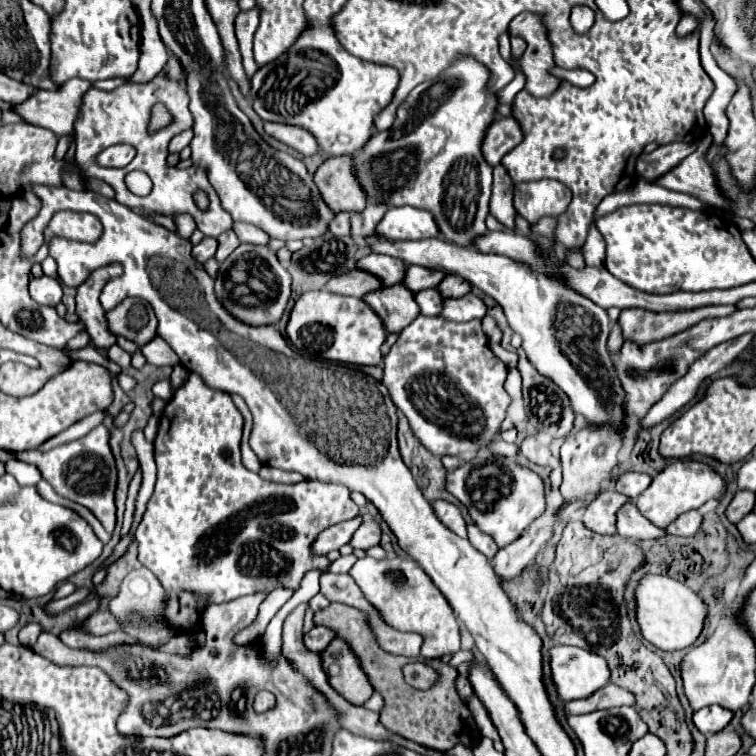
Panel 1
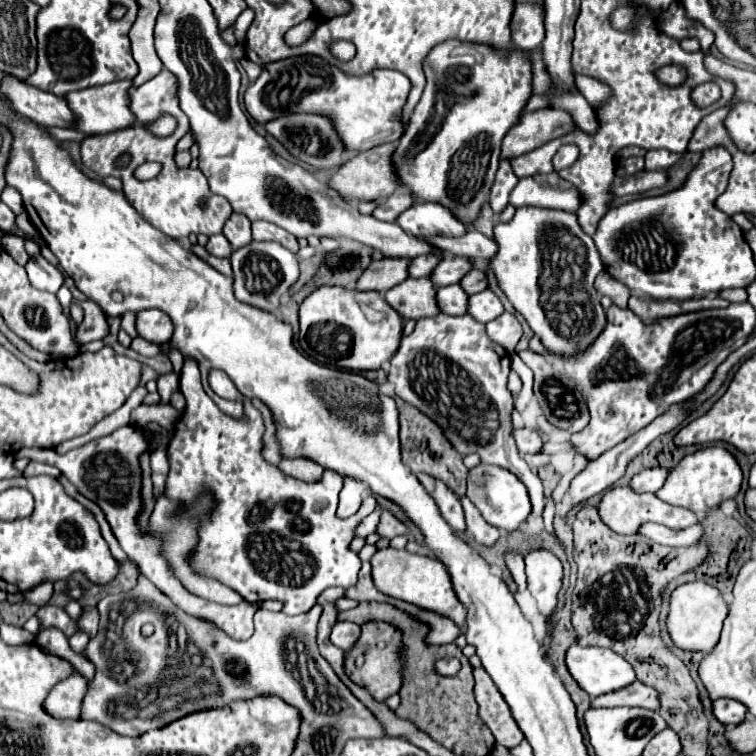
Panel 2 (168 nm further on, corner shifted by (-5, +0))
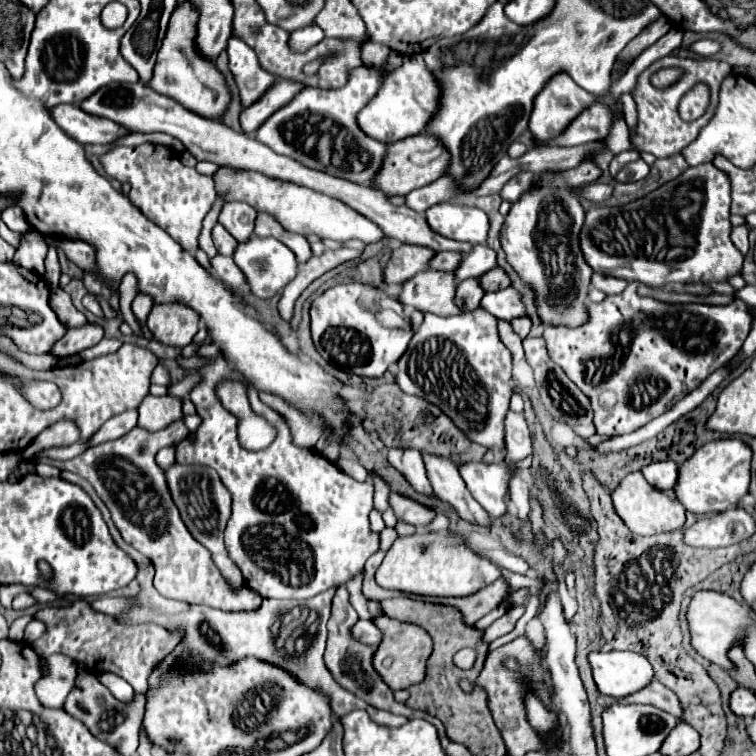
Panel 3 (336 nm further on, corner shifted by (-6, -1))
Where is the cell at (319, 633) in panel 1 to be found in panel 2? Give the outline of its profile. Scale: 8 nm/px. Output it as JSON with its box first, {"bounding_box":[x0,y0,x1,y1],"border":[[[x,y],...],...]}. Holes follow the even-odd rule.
{"bounding_box":[331,621,361,651],"border":[[[339,621],[331,631],[331,643],[343,651],[349,651],[359,635],[361,635],[359,625],[349,623],[349,621]]]}

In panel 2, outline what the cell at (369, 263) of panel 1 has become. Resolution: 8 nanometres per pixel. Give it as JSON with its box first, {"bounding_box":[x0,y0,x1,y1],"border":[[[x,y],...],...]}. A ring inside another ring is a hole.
{"bounding_box":[409,253,441,277],"border":[[[427,253],[423,257],[415,257],[409,265],[409,275],[411,277],[427,277],[433,273],[433,269],[437,267],[439,261],[441,261],[441,257],[433,255],[433,253]]]}

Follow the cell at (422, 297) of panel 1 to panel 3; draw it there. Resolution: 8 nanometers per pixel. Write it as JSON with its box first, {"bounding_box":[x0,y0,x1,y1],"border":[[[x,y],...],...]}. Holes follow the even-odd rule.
{"bounding_box":[456,278,484,310],"border":[[[470,278],[470,280],[462,280],[458,282],[458,288],[456,288],[456,306],[460,310],[476,310],[480,306],[480,300],[482,300],[482,294],[484,290],[478,286],[478,280],[476,278]]]}

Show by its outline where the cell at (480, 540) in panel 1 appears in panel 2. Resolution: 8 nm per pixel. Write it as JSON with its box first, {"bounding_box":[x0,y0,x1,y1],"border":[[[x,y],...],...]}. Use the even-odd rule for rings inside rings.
{"bounding_box":[457,495,499,545],"border":[[[457,495],[457,499],[461,501],[463,511],[465,511],[467,533],[471,533],[471,535],[477,539],[477,543],[481,543],[481,545],[493,545],[493,543],[499,539],[499,529],[493,527],[493,525],[489,525],[489,523],[481,517],[479,509],[467,499],[467,495],[463,495],[463,497]]]}

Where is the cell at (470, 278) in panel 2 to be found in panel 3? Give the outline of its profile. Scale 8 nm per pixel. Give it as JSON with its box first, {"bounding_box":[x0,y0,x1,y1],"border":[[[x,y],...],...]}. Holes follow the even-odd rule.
{"bounding_box":[478,268,510,292],"border":[[[500,268],[488,270],[486,274],[482,274],[482,276],[478,278],[478,282],[480,282],[480,286],[482,286],[486,292],[490,292],[490,290],[502,290],[502,288],[510,286],[508,276],[506,276],[504,270],[500,270]]]}

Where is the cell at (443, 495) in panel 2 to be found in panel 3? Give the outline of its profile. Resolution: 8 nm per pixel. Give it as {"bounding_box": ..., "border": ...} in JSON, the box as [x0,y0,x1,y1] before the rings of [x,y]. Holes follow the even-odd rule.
{"bounding_box":[388,448,436,498],"border":[[[390,448],[388,450],[388,462],[390,466],[394,466],[404,478],[406,482],[424,496],[436,498],[432,484],[426,476],[426,468],[424,468],[424,460],[422,454],[418,454],[418,450],[400,450],[400,448]]]}

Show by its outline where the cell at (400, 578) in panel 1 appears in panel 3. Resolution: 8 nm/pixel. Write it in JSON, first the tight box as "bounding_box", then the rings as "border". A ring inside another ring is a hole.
{"bounding_box":[376,532,500,598],"border":[[[424,532],[396,538],[396,542],[386,552],[376,572],[376,582],[382,588],[418,596],[444,596],[444,598],[472,596],[478,590],[490,586],[498,578],[500,568],[468,550],[466,542],[460,536],[438,536]]]}

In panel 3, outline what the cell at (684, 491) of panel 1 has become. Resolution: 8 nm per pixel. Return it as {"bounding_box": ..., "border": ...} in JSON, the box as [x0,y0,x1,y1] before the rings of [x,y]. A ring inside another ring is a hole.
{"bounding_box":[674,438,752,514],"border":[[[722,438],[698,448],[684,464],[678,468],[678,482],[674,494],[680,504],[694,514],[724,512],[736,508],[738,500],[748,492],[750,484],[750,460],[752,450],[734,438]]]}

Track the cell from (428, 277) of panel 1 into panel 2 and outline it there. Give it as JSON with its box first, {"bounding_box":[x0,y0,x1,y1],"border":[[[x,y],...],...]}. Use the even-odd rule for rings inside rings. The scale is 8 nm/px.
{"bounding_box":[431,255,473,287],"border":[[[445,255],[445,259],[433,271],[431,279],[433,279],[435,287],[445,287],[445,285],[459,283],[461,277],[465,277],[465,273],[469,273],[471,269],[473,269],[473,263],[469,257]]]}

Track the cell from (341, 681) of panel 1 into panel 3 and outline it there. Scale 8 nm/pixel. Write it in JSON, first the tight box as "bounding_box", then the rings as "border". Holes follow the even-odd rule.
{"bounding_box":[372,616,432,690],"border":[[[384,616],[374,618],[374,626],[378,626],[378,630],[382,632],[382,640],[372,658],[372,664],[374,664],[376,672],[380,674],[380,678],[392,690],[404,690],[404,688],[410,688],[412,684],[422,682],[424,670],[426,670],[424,664],[432,652],[432,638],[416,624],[398,622],[398,620],[384,618]]]}

